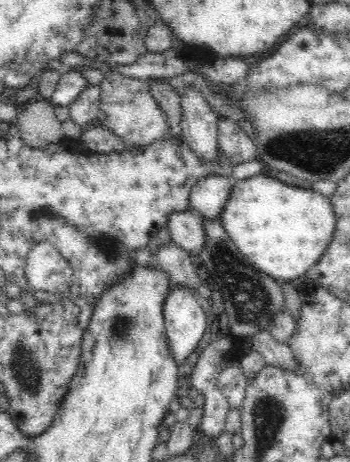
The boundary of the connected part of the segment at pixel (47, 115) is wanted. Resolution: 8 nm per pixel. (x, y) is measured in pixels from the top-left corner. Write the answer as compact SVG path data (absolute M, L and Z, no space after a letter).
M49 100L28 101L18 106L17 130L22 141L34 148L45 149L65 140L60 122L54 114L55 105Z

